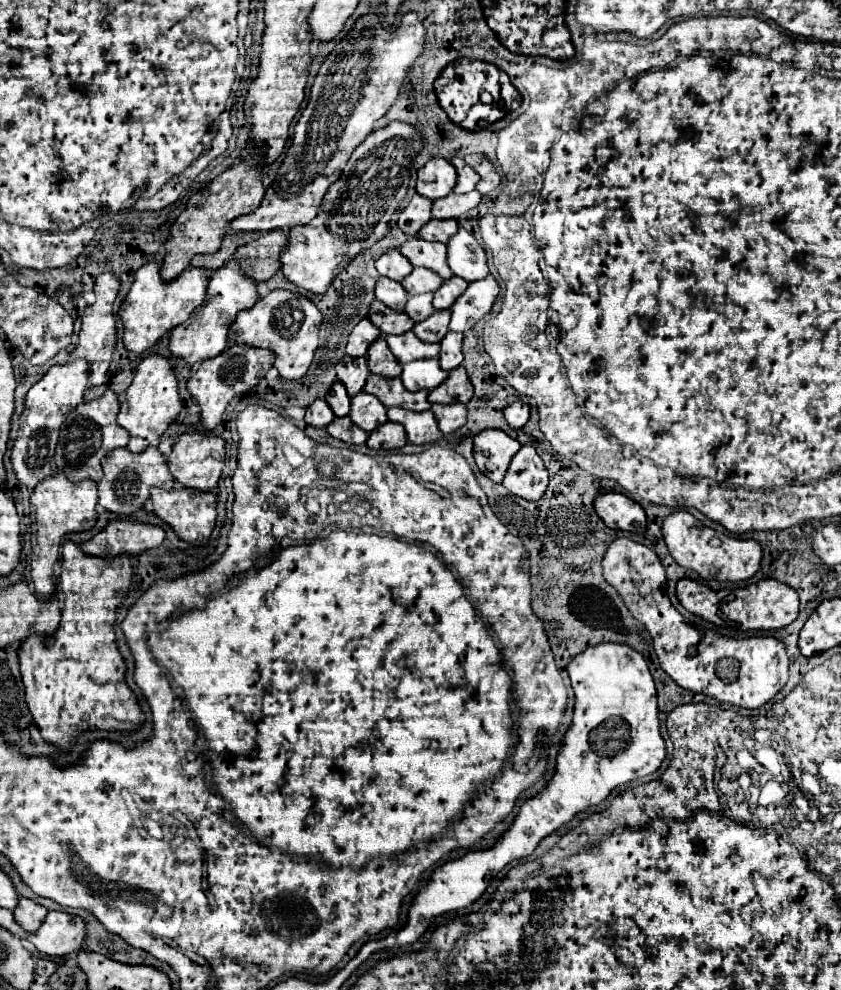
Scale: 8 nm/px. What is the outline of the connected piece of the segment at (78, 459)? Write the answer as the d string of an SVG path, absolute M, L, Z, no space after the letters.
M107 389L99 399L83 401L65 417L61 425L61 437L55 451L55 469L63 471L71 481L83 481L93 479L99 481L103 477L101 459L115 447L127 447L129 433L117 425L117 413L119 413L119 399L117 393Z

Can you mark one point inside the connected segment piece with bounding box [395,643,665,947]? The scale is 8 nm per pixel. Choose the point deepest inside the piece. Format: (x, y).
(614, 738)

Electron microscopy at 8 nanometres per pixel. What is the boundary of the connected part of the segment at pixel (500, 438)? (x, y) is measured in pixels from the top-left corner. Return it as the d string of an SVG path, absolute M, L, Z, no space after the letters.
M487 429L475 435L475 463L495 483L501 483L511 457L521 449L521 443L503 431Z

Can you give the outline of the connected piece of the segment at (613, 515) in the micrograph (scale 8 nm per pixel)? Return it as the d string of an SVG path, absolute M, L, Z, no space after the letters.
M605 493L597 497L595 511L611 529L633 533L637 527L647 525L643 507L621 493Z

